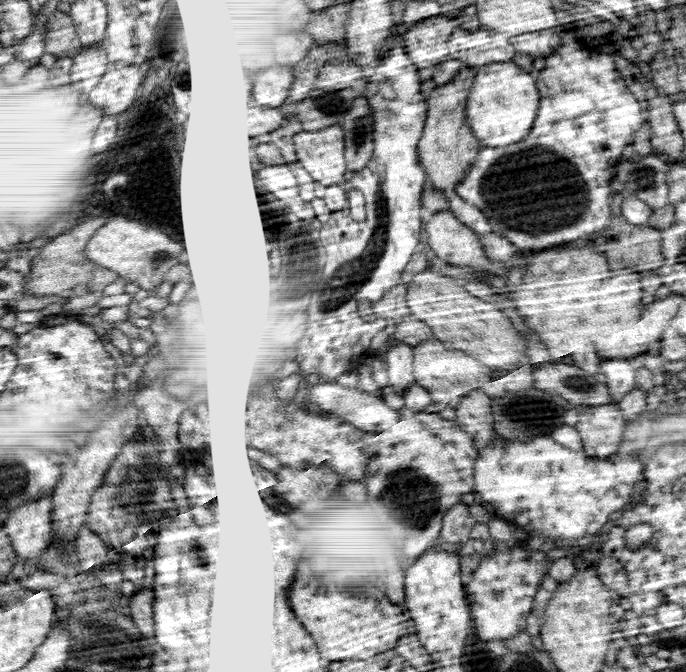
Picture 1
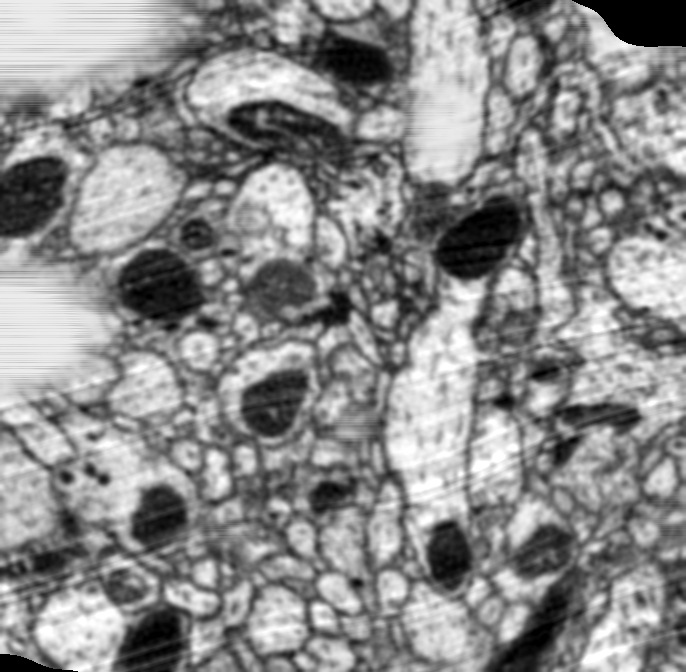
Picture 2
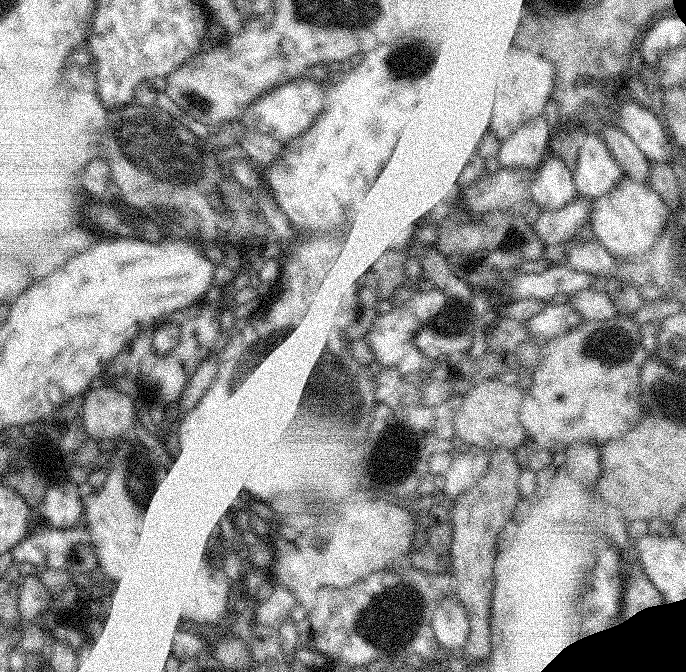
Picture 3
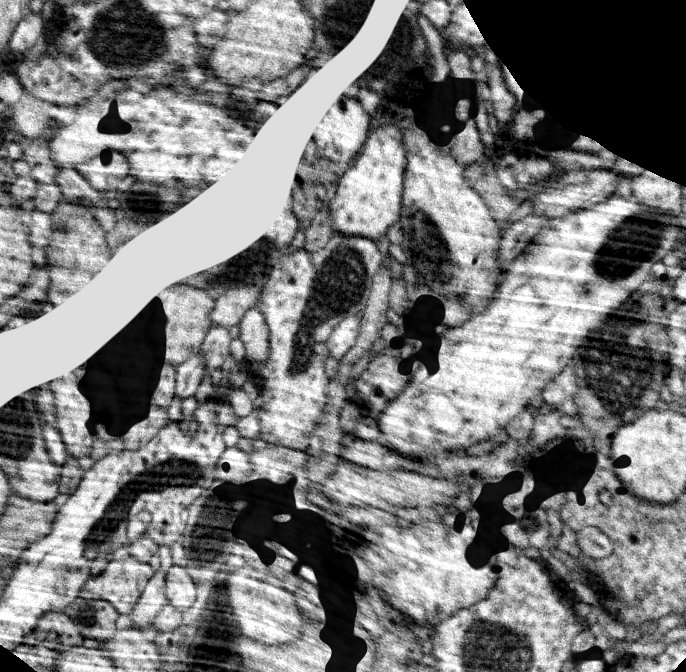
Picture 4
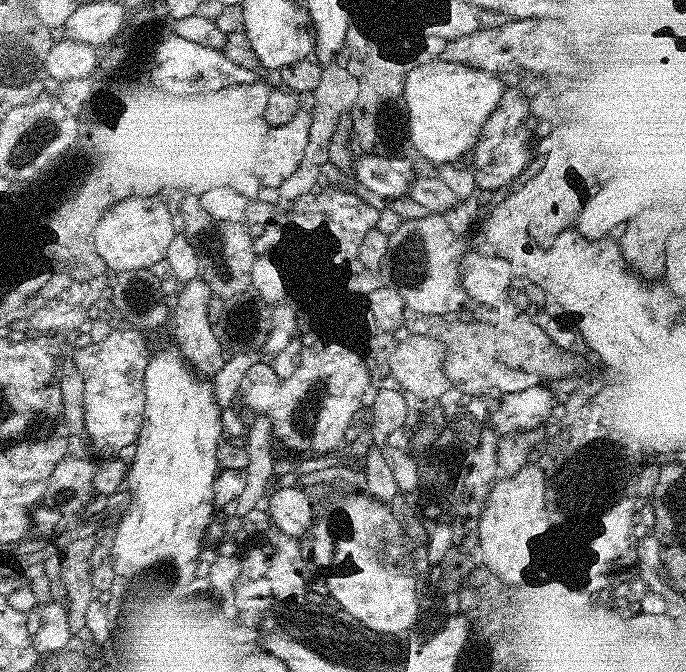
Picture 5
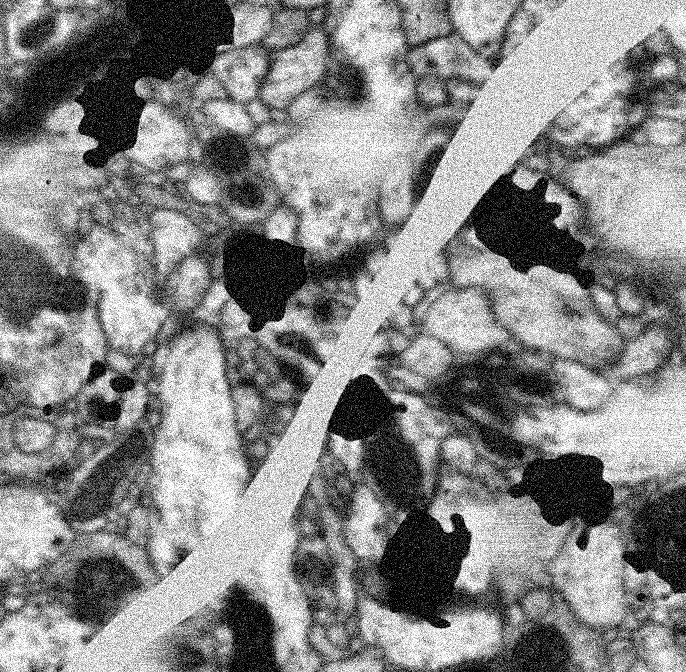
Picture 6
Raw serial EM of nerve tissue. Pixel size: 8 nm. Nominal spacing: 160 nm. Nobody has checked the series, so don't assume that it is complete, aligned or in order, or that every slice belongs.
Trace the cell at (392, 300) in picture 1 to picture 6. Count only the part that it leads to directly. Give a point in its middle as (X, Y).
(397, 198)

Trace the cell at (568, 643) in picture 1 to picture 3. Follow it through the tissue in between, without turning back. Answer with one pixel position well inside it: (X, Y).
(341, 543)

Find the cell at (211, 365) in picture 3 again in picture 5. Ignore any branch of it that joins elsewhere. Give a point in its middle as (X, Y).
(292, 510)

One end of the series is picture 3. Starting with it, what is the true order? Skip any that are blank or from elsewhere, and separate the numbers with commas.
3, 2, 5, 6, 4, 1

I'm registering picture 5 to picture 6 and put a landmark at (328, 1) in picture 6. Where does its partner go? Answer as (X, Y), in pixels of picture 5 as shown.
(305, 88)

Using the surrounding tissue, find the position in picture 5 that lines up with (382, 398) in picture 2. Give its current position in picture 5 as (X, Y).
(232, 412)

